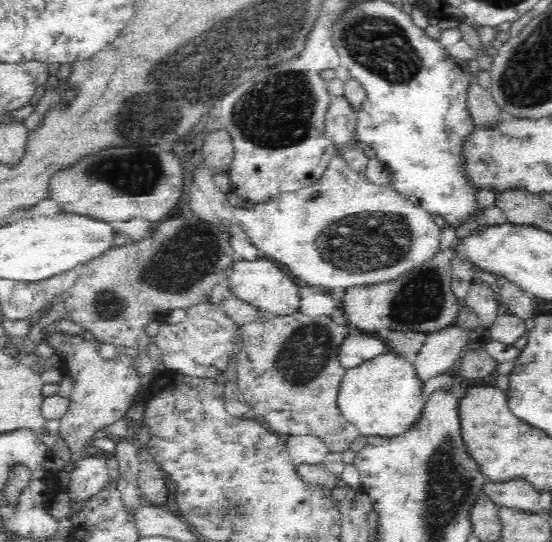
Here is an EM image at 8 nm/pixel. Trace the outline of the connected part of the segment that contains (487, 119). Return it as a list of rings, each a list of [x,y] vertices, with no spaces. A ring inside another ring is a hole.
[[[476,79],[467,85],[466,105],[469,116],[473,119],[476,126],[493,126],[501,119],[500,107],[494,101],[489,90],[484,89],[478,84]]]

